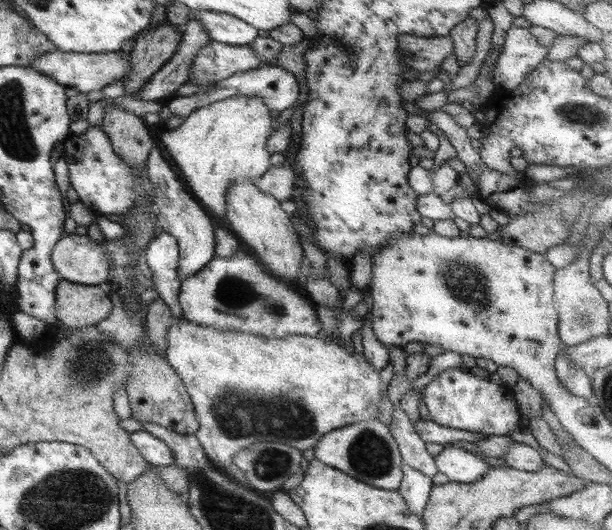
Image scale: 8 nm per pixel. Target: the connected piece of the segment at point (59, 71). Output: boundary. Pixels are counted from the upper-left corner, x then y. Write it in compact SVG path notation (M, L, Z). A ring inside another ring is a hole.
M55 50L36 57L30 64L32 69L38 69L40 73L52 77L64 87L74 88L79 92L88 93L104 89L106 85L115 81L123 81L128 76L129 54L122 51L109 53L73 53Z

